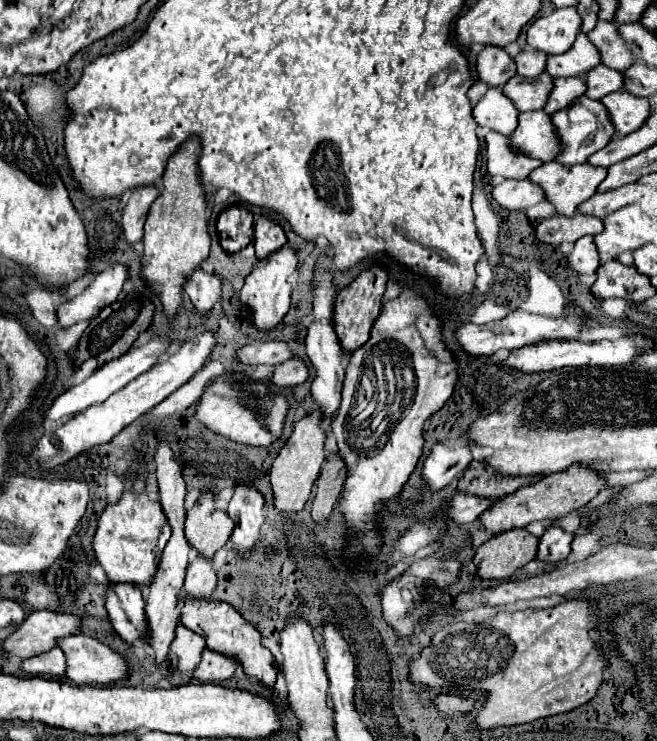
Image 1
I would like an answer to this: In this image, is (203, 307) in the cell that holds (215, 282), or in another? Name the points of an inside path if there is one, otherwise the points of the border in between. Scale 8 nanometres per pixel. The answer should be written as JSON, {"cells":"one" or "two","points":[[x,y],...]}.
{"cells":"one","points":[[204,294]]}

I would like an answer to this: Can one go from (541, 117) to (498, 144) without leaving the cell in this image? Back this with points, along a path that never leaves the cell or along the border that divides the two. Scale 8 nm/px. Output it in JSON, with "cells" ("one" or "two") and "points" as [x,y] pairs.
{"cells":"two","points":[[509,136],[511,145],[515,148],[516,152],[519,151],[519,153],[523,153],[523,155],[527,155],[531,159],[538,159],[542,163]]}

